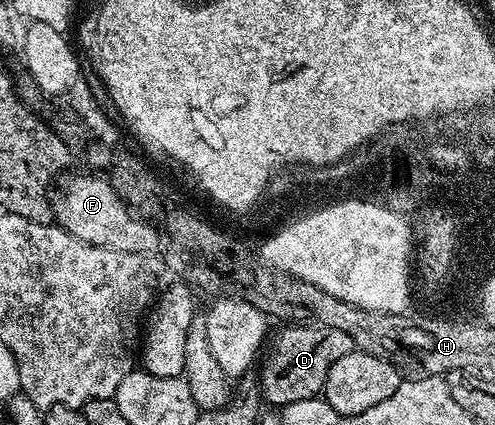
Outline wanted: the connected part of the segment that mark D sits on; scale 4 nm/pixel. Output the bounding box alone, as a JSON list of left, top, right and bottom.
[258,327,356,407]

